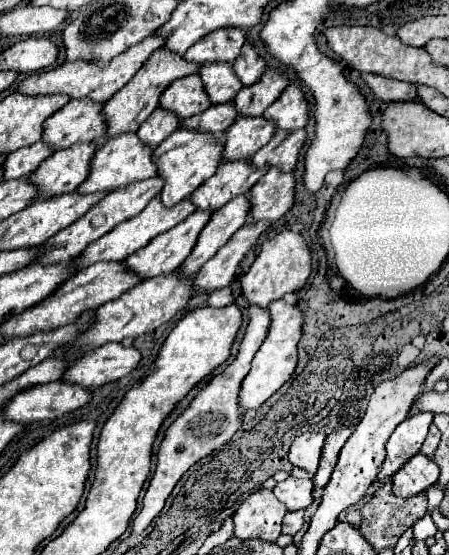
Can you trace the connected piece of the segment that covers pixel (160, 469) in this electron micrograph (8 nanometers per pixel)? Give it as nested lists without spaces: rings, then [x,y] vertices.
[[[251,306],[249,308],[249,324],[247,324],[247,330],[245,330],[245,336],[241,340],[241,346],[239,346],[239,352],[237,352],[235,360],[229,362],[227,368],[221,374],[213,376],[211,382],[207,382],[207,386],[197,392],[197,396],[191,400],[191,404],[167,428],[165,438],[163,438],[163,442],[159,446],[159,452],[157,452],[155,474],[153,474],[153,478],[149,482],[147,492],[145,492],[145,504],[143,504],[141,512],[137,514],[137,518],[131,524],[131,534],[141,534],[153,522],[153,518],[161,512],[167,496],[171,494],[171,490],[175,488],[179,478],[197,460],[205,458],[215,448],[219,448],[221,444],[229,442],[231,436],[239,430],[241,412],[239,412],[239,404],[237,404],[237,392],[241,388],[243,378],[249,374],[251,360],[253,360],[255,352],[259,350],[259,346],[263,344],[263,340],[267,336],[267,330],[269,330],[269,312],[263,310],[263,308]]]

